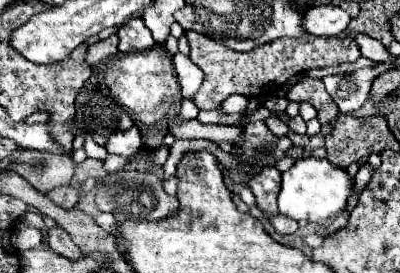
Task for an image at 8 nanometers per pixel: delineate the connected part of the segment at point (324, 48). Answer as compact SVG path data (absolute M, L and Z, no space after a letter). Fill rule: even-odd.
M185 31L185 37L191 45L191 53L189 53L191 61L199 65L205 73L203 85L193 97L199 109L219 109L221 101L231 93L241 93L249 99L261 97L277 91L277 87L285 85L289 79L293 79L295 75L307 69L351 63L361 57L355 41L349 41L349 39L341 41L335 37L313 35L313 37L301 37L301 39L281 39L281 41L271 41L269 45L261 45L249 53L237 53L237 51L225 49L225 45L215 43L213 39L195 31Z

